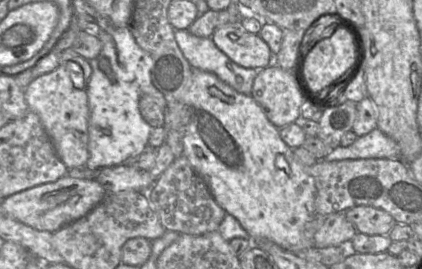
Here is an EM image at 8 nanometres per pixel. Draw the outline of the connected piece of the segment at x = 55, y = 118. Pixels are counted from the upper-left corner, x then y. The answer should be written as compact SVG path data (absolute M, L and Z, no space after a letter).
M69 48L61 53L57 68L35 78L24 89L29 110L39 116L57 155L69 170L84 167L89 159L89 103L86 90L91 74L89 61Z

